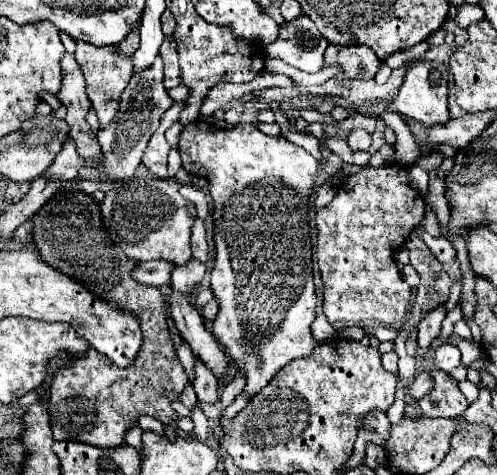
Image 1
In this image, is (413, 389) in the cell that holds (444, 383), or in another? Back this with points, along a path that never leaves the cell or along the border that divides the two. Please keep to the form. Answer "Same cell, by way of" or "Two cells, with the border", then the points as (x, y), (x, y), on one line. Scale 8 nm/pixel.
Two cells, with the border (416, 402), (420, 401), (422, 398), (424, 398), (424, 396), (427, 396), (432, 391), (433, 382), (431, 379), (431, 375), (429, 375), (429, 371)

